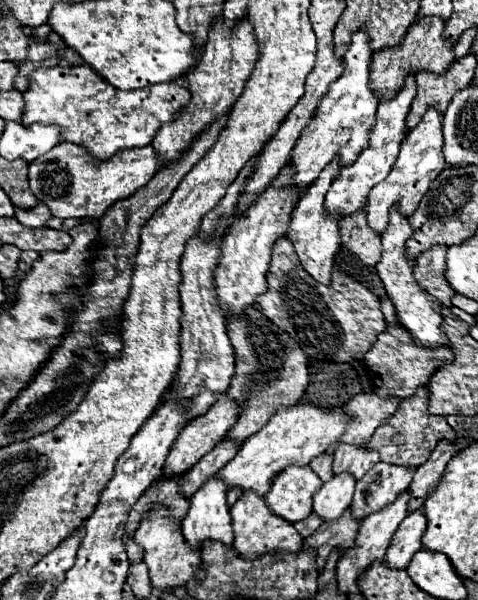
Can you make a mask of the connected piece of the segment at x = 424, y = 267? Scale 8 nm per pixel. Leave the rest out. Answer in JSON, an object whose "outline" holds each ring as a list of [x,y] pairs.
{"outline":[[[431,246],[429,250],[417,256],[417,264],[413,268],[415,280],[423,290],[433,294],[441,306],[451,306],[451,296],[455,294],[445,278],[445,254],[447,246]]]}

